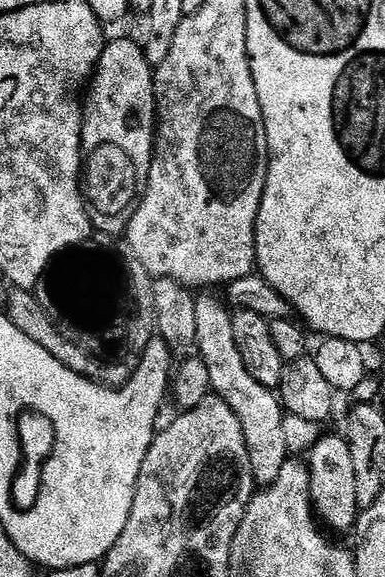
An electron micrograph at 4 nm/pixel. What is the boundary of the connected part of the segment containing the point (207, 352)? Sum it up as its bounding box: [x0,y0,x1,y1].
[195,292,289,488]

